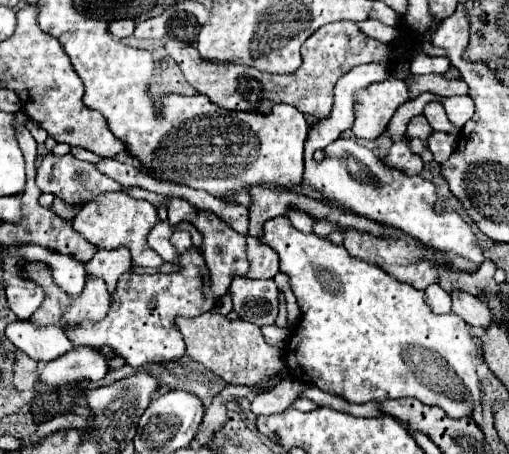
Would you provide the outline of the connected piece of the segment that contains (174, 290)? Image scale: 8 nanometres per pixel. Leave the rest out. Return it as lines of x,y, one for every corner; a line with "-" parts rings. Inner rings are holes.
160,220
148,234
148,244
152,250
156,250
164,258
164,262
178,264
180,270
170,273
155,273
155,275
136,272
122,274
122,278
116,284
116,292
112,294
112,308
102,322
84,322
82,326
64,326
62,328
74,344
92,346
92,348
110,346
134,370
140,370
146,362
178,360
184,356
184,340
176,340
178,332
176,332
174,320
178,316
196,318
196,316
212,310
216,304
216,298
210,288
210,270
206,270
206,260
202,258
202,250
192,246
191,235
188,231
177,231
173,234
172,232
174,232
174,226
-
150,298
156,298
156,302
158,302
158,306
154,310
148,308

